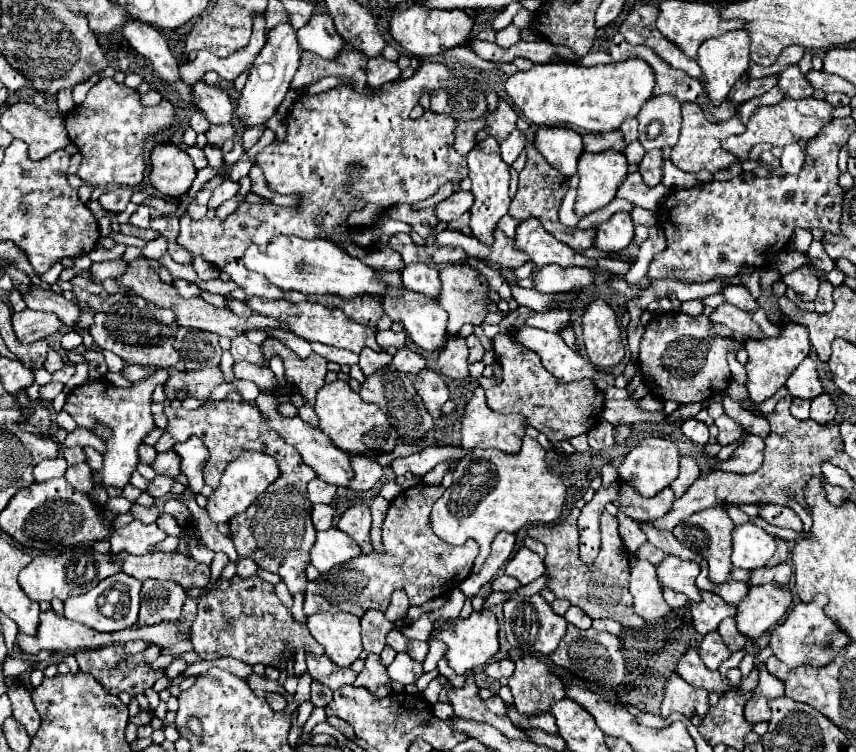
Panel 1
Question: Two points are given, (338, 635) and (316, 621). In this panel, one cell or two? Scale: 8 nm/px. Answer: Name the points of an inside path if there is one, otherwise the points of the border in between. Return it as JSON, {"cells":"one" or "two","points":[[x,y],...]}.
{"cells":"one","points":[[334,628]]}

